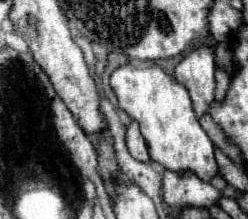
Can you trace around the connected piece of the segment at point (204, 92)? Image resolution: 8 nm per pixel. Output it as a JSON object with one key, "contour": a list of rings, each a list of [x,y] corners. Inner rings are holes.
{"contour":[[[202,43],[184,55],[184,59],[174,69],[174,79],[188,89],[198,117],[206,113],[214,101],[214,61],[216,47]]]}

